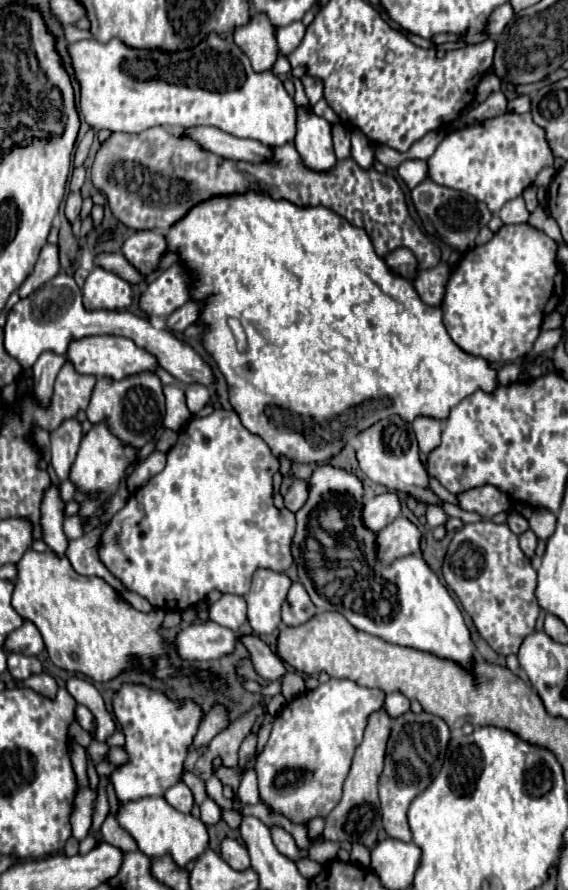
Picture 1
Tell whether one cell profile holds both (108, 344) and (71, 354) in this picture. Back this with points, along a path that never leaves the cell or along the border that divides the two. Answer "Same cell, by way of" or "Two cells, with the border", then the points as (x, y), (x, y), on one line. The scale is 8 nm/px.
Same cell, by way of (98, 342)

